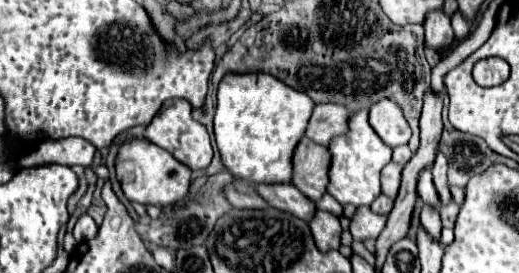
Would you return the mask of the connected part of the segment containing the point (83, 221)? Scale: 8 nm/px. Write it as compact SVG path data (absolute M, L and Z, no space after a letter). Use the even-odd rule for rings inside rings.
M81 214L75 228L73 228L73 236L77 242L87 242L91 238L95 238L97 234L97 224L89 214Z

